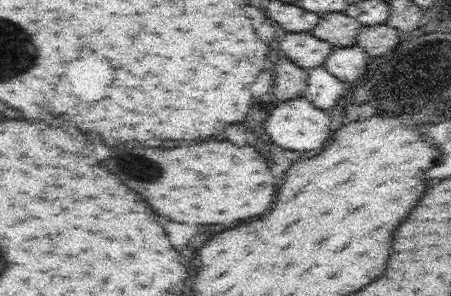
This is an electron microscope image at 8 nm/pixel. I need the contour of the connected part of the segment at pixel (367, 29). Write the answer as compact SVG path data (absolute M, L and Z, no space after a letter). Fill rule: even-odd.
M386 23L380 26L363 26L357 36L357 46L374 58L393 51L400 44L400 32L396 28L387 26Z

